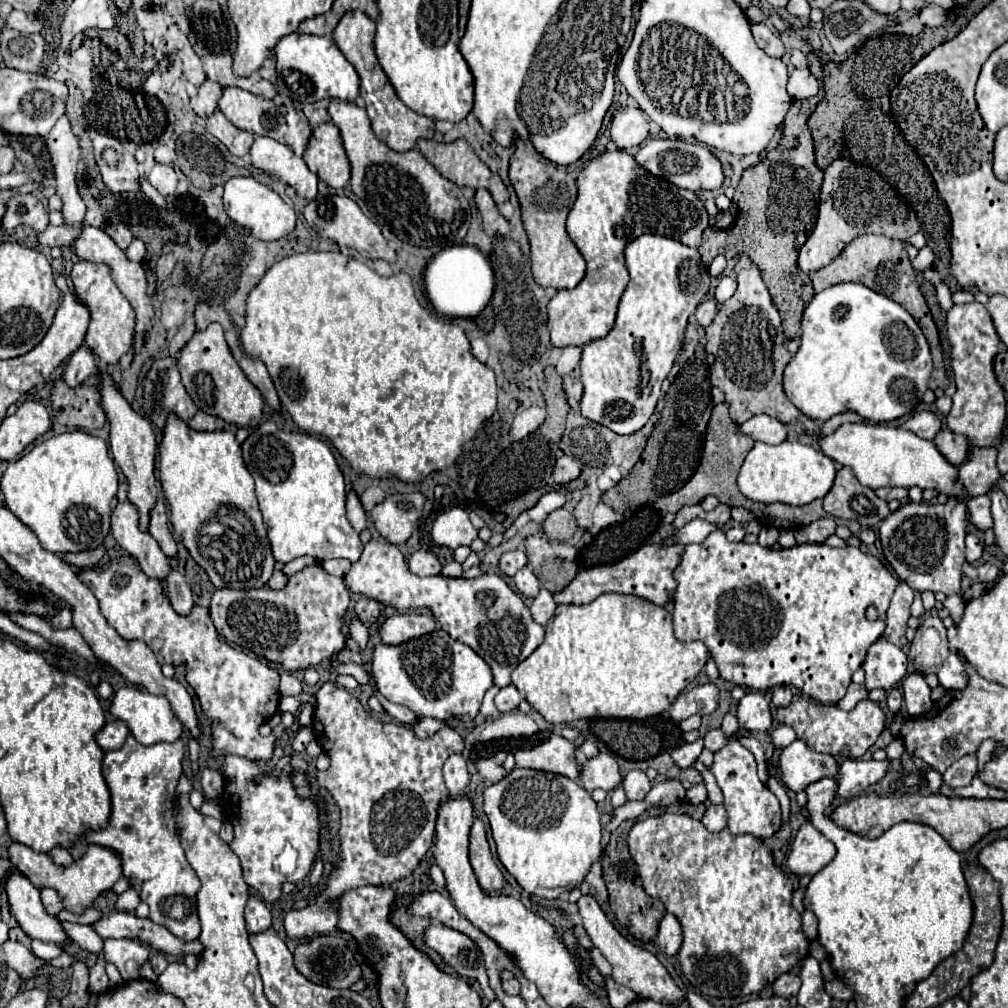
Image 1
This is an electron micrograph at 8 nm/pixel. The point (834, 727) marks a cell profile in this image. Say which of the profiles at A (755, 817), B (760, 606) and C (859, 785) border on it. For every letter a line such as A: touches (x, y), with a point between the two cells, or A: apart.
A: apart
B: touches (815, 700)
C: touches (854, 758)

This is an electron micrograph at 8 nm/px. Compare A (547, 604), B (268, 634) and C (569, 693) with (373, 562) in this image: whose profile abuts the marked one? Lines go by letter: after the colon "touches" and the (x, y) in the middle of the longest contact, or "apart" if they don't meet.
A: touches (534, 619)
B: touches (347, 586)
C: touches (528, 656)

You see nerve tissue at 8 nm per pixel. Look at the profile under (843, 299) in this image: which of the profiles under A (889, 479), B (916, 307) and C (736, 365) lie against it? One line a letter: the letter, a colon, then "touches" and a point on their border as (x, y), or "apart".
A: touches (879, 422)
B: touches (902, 307)
C: touches (784, 390)

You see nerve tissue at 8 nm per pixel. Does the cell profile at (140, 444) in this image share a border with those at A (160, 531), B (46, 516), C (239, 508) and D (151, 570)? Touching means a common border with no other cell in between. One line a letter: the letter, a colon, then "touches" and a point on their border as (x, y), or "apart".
A: touches (150, 512)
B: touches (111, 454)
C: touches (158, 486)
D: touches (138, 515)

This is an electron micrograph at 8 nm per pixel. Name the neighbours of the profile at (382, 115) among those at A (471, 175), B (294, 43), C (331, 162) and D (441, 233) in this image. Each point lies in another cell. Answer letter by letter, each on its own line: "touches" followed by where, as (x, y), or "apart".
A: touches (423, 138)
B: touches (350, 63)
C: apart
D: touches (378, 137)

